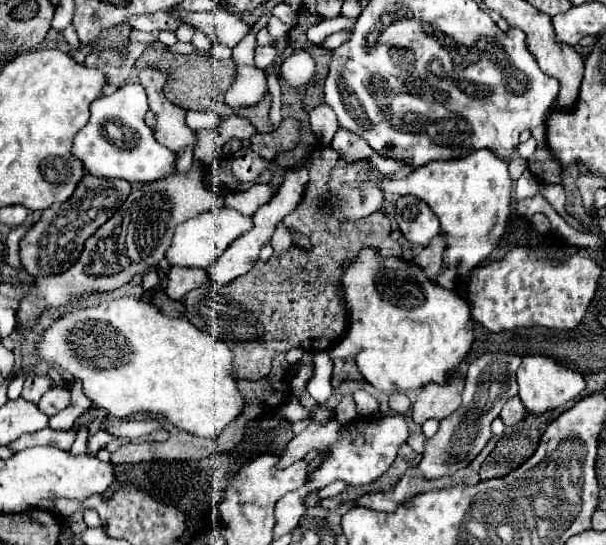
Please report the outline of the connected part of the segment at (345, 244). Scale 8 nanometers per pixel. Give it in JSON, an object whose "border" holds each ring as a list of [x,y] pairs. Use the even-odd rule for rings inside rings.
{"border":[[[323,146],[319,150],[319,156],[307,164],[309,170],[309,184],[305,198],[299,202],[293,214],[285,218],[285,226],[289,230],[297,230],[301,234],[309,236],[311,250],[305,250],[297,244],[293,244],[283,254],[273,254],[267,262],[257,260],[251,272],[239,276],[225,288],[215,288],[211,282],[203,284],[201,288],[191,290],[185,296],[185,308],[187,308],[187,320],[199,328],[199,324],[207,324],[207,330],[221,340],[227,342],[227,346],[235,352],[235,374],[237,378],[245,380],[261,380],[271,372],[271,360],[279,352],[289,352],[291,348],[305,348],[309,352],[323,352],[329,350],[345,332],[347,326],[347,302],[341,288],[341,276],[343,268],[353,262],[359,256],[361,248],[379,248],[379,254],[383,258],[401,258],[401,246],[391,240],[391,222],[381,208],[381,212],[373,212],[371,216],[363,220],[339,220],[333,218],[331,212],[331,190],[329,190],[329,174],[333,164],[337,162],[337,152],[333,148]]]}

